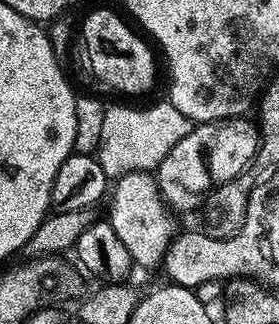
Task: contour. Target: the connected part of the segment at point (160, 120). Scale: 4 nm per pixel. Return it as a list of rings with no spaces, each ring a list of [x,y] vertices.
[[[168,100],[140,110],[107,105],[103,118],[103,139],[98,150],[103,172],[109,179],[117,180],[135,172],[153,171],[191,129],[191,121]]]

